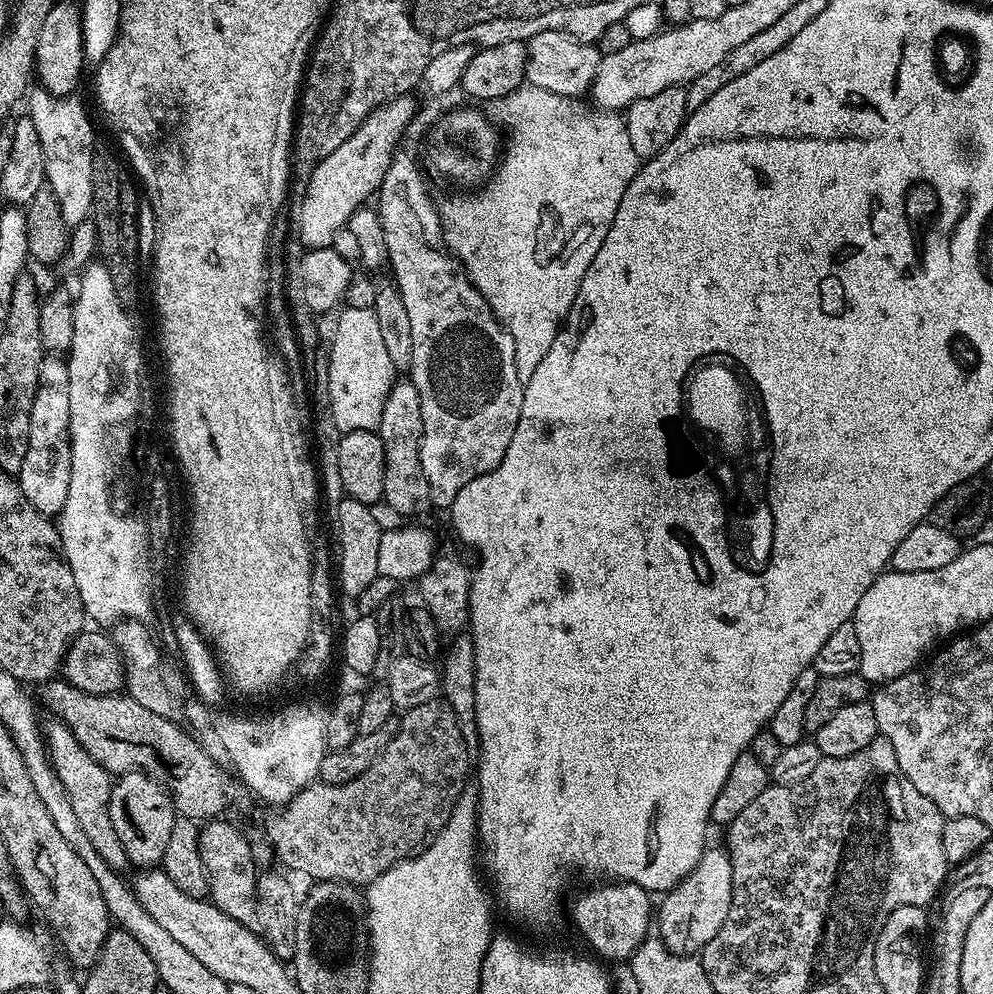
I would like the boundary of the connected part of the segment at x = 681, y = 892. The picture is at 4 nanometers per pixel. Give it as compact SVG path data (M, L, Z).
M714 845L705 847L698 865L678 886L661 897L654 914L656 934L672 954L693 957L703 951L718 934L732 905L733 867L727 851Z

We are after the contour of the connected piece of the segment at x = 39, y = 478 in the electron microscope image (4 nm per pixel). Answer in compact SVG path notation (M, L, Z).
M45 358L40 362L40 381L36 387L34 406L30 410L30 442L26 458L18 473L22 494L45 516L55 517L64 509L66 494L70 494L70 378L68 365L60 358Z

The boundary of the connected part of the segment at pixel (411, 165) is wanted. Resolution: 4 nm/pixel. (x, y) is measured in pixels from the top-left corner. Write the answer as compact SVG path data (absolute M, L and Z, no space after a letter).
M403 150L392 157L375 197L374 208L379 213L385 235L387 267L393 272L395 286L410 318L413 338L410 379L422 402L420 461L422 474L426 474L426 486L430 486L428 499L433 505L448 510L466 482L474 482L474 478L499 466L506 454L506 446L510 446L510 438L514 438L514 430L522 414L525 385L518 378L518 370L514 366L514 338L510 338L508 331L496 321L486 298L482 298L479 290L464 275L460 261L449 253L444 243L442 216L436 213L428 197L428 188L420 177L415 158L407 156Z

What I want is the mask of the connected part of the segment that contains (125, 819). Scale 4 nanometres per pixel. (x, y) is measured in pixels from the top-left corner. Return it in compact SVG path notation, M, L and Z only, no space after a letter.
M145 772L123 773L112 785L109 812L111 825L125 848L129 865L137 864L137 869L148 870L163 861L170 830L174 830L178 817L168 791L157 780L151 780Z

